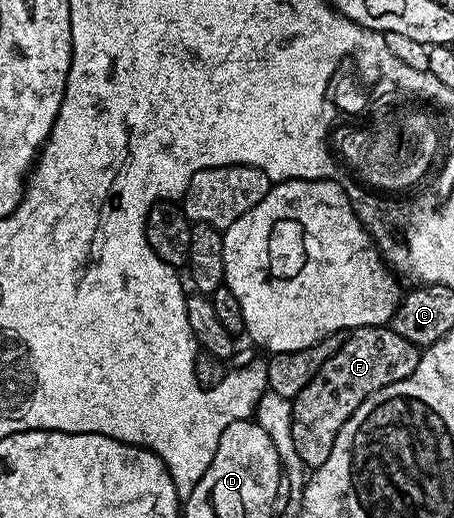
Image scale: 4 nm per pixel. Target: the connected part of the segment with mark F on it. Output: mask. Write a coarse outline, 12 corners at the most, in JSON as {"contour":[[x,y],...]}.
{"contour":[[360,326],[292,403],[294,448],[321,466],[346,420],[406,380],[421,347]]}

